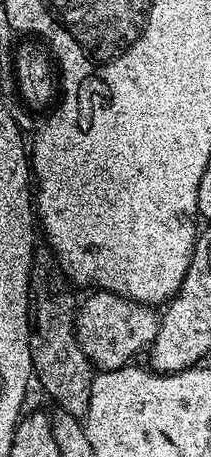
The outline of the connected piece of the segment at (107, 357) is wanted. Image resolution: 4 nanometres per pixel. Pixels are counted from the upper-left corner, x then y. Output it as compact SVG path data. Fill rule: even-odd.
M91 291L87 298L82 298L75 314L75 334L81 351L91 360L96 370L119 369L122 365L130 365L136 360L135 353L148 348L159 333L161 317L152 306L141 305L137 301L129 301L126 297L118 297L115 293Z

